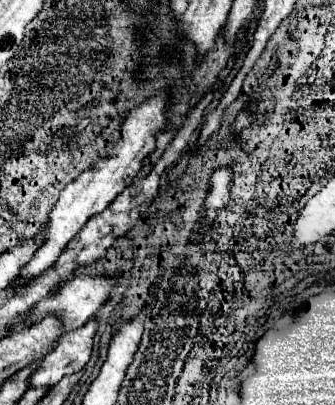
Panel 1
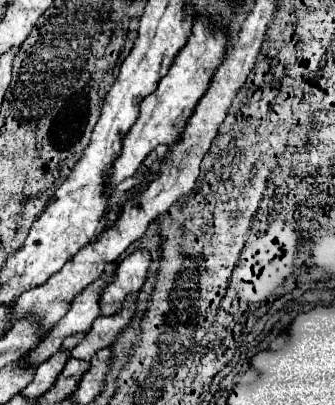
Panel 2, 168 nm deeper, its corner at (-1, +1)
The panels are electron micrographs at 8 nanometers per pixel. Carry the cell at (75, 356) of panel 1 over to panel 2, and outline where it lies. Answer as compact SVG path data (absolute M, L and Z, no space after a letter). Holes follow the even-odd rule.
M138 292L124 302L122 312L118 312L114 316L96 318L90 334L72 350L72 356L88 362L100 348L112 346L116 342L118 334L130 326L130 322L136 314L136 300L138 300Z

